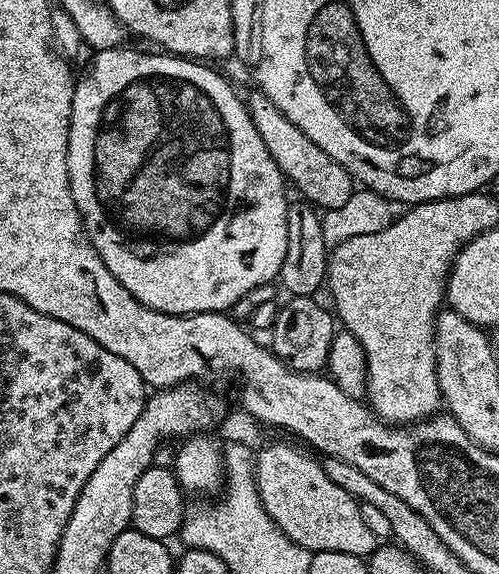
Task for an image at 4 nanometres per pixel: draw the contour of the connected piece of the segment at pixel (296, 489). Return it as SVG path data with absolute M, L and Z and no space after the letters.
M272 443L255 452L256 488L266 513L270 513L274 525L278 525L290 541L302 545L307 551L354 553L361 557L373 555L378 540L374 533L370 533L366 521L362 521L360 503L346 493L346 489L330 481L315 454L304 451L288 443Z

